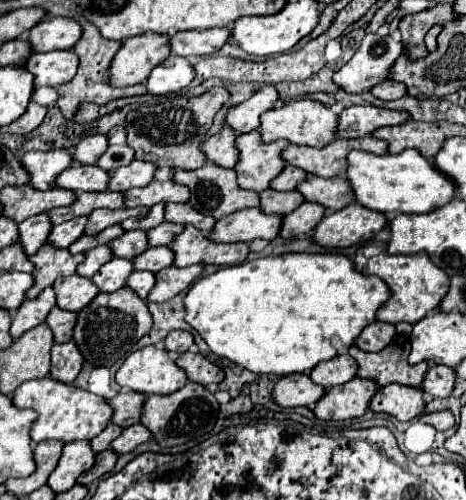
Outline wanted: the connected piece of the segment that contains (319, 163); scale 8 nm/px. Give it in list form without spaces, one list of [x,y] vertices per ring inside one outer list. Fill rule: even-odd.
[[[372,135],[362,137],[362,139],[334,139],[322,149],[288,145],[280,157],[290,165],[300,167],[308,175],[336,177],[336,175],[344,175],[344,155],[348,155],[348,151],[352,149],[368,151],[374,155],[384,155],[388,149],[388,143]]]

